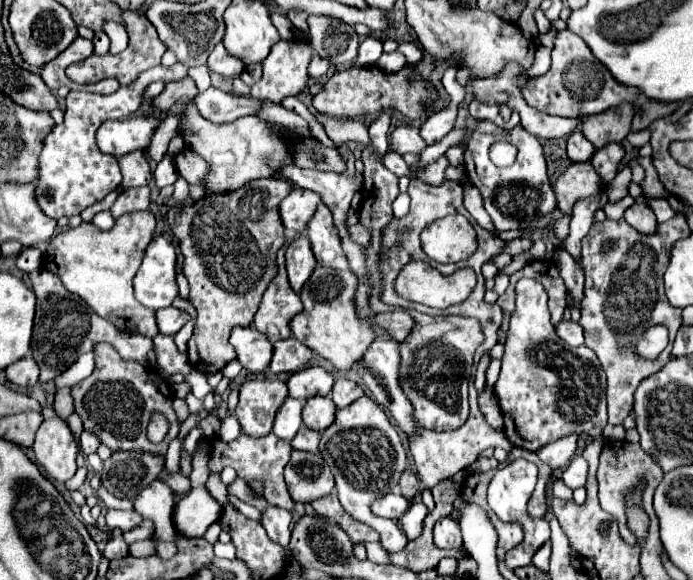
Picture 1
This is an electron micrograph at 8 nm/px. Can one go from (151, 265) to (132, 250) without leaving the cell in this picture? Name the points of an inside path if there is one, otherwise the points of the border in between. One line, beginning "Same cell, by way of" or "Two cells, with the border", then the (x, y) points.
Two cells, with the border (154, 238), (148, 244), (139, 270), (134, 276), (133, 293), (136, 300), (142, 303), (142, 306), (155, 311)

